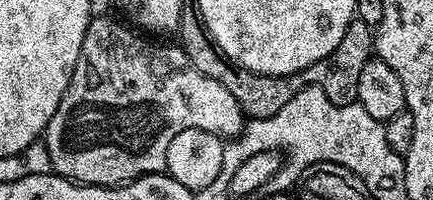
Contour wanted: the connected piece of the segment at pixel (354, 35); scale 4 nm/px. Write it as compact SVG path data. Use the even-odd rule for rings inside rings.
M355 18L352 24L342 33L342 41L338 41L338 49L330 53L322 61L310 65L293 75L259 75L245 67L238 67L235 63L228 62L220 53L220 48L213 43L208 32L203 26L181 26L178 32L179 46L188 54L188 59L194 65L194 69L201 71L206 77L218 81L218 85L224 86L230 92L230 97L238 101L240 110L249 120L274 117L294 93L298 93L307 87L321 87L326 97L334 105L350 105L356 102L358 97L358 77L362 74L362 68L366 61L374 55L374 31L366 25L366 21Z

